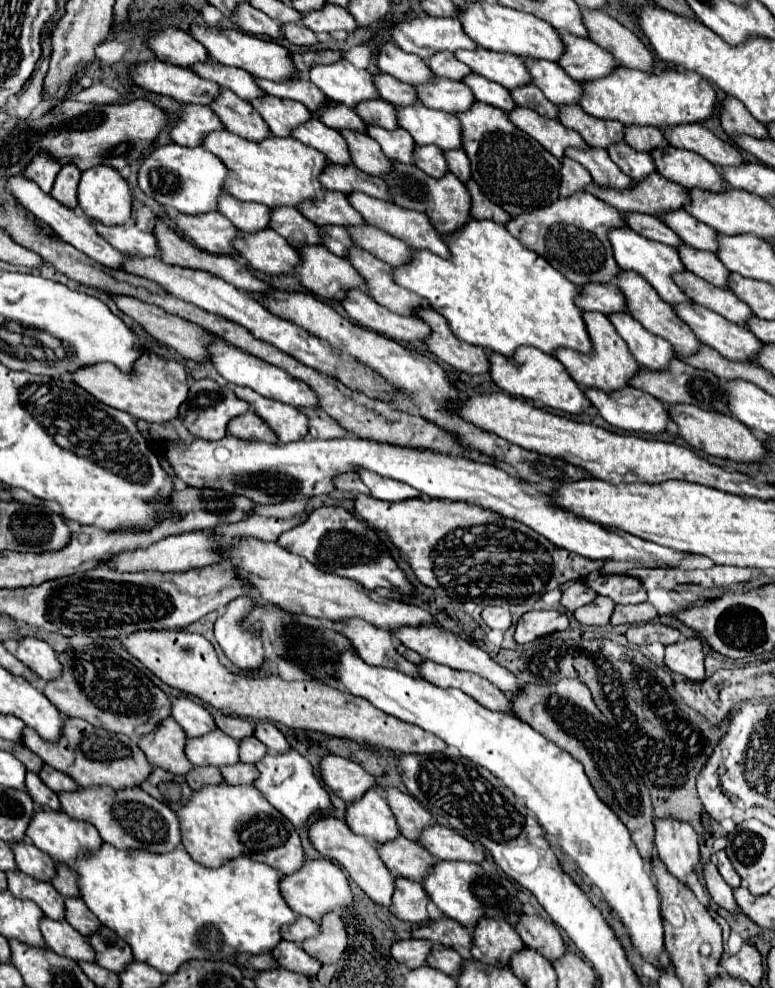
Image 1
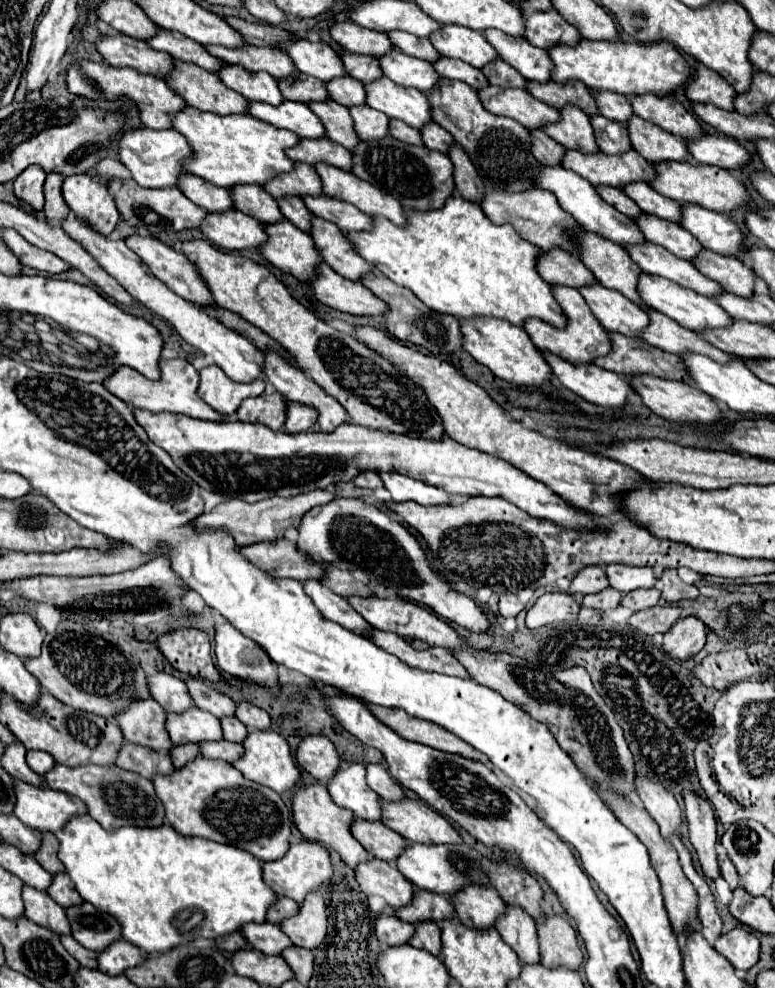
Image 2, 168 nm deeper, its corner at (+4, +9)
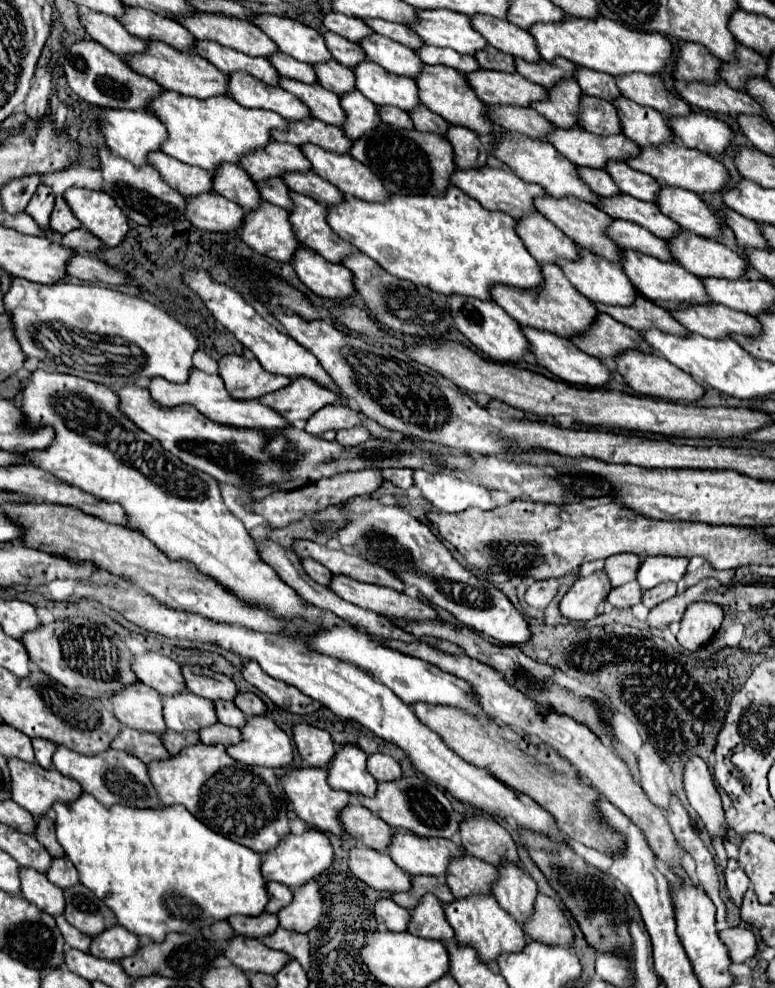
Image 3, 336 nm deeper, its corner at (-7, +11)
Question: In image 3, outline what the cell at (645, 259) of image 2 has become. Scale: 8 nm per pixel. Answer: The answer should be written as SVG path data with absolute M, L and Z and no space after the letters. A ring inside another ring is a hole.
M614 219L612 225L608 227L608 237L620 245L620 249L636 249L644 255L658 257L662 261L672 261L672 255L668 253L668 245L664 239L648 233L636 223L624 221L624 219Z

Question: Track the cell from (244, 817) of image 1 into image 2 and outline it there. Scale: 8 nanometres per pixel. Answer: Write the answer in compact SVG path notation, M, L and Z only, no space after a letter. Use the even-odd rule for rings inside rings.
M197 757L173 775L153 779L157 797L165 805L171 827L183 837L205 837L249 851L261 861L277 861L289 851L291 813L283 799L269 787L261 787L225 761Z

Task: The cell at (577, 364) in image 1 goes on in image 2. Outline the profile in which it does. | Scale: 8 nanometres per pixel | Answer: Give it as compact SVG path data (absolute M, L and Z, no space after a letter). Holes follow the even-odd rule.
M557 285L557 287L553 287L553 295L555 295L557 303L563 307L563 313L569 317L569 323L565 329L555 329L541 319L529 319L523 325L523 329L529 333L531 341L541 351L549 351L549 353L573 363L573 365L587 365L587 363L593 363L597 357L609 355L609 351L611 351L609 333L601 327L601 323L593 315L593 311L589 311L589 305L585 303L585 299L581 299L581 293L577 289Z

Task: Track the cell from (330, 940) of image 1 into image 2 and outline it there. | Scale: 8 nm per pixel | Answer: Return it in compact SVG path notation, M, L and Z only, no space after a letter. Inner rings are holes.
M309 893L301 903L301 911L295 917L285 919L279 925L293 945L305 949L319 949L329 935L329 915L327 905L319 893Z

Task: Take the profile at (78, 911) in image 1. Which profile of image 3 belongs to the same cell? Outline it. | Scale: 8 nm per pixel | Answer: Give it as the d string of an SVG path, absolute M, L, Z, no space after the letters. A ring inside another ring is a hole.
M68 857L52 859L52 865L46 871L46 877L60 889L66 889L66 887L72 887L78 883L78 873L76 873L74 865L68 861Z

